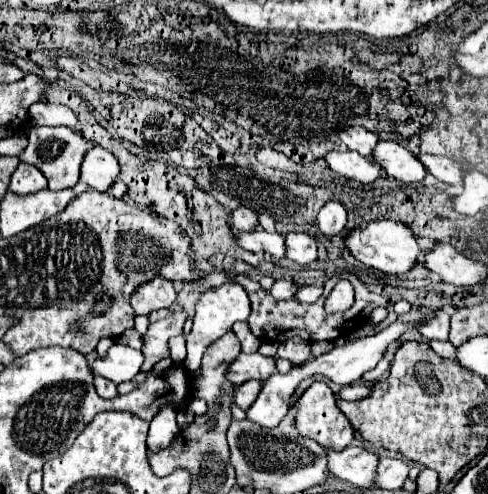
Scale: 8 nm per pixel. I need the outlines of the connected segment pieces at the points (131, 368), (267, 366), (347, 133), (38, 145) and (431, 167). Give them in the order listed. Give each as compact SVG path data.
M113 344L105 356L99 356L91 364L95 376L113 380L115 384L133 380L143 366L143 352L125 344Z
M241 352L237 356L237 360L229 366L227 378L239 386L251 378L265 382L267 378L271 378L277 372L277 358L273 356L263 356L261 352L253 352L253 354L245 354Z
M351 126L347 130L343 130L339 134L341 142L349 148L349 150L355 150L363 156L371 156L371 148L375 148L375 144L379 142L379 136L375 132L369 132L365 130L363 126Z
M33 126L29 130L29 144L27 148L19 154L21 162L37 166L43 176L49 180L49 190L63 190L63 188L73 188L79 180L79 166L83 160L83 154L93 148L91 142L87 142L81 134L67 126L55 126L55 128L37 128Z
M419 154L419 160L427 166L427 170L445 184L463 184L463 168L459 162L445 158L445 156L433 156L433 154Z

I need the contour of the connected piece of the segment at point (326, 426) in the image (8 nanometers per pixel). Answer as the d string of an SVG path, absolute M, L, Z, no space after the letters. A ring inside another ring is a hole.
M313 382L293 400L295 428L301 436L313 438L323 448L343 450L351 444L355 430L341 410L327 410L327 384Z

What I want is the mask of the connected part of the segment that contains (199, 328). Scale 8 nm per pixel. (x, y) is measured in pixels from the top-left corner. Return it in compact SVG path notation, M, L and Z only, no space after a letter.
M225 282L225 284L217 286L217 288L211 288L211 290L203 292L203 296L201 296L201 300L197 304L197 310L195 310L195 320L193 320L191 334L187 336L187 358L185 358L185 360L189 360L189 364L185 362L187 370L189 372L199 370L205 348L211 342L215 342L219 336L229 332L235 322L247 320L249 312L251 312L251 300L247 296L247 290L237 282Z

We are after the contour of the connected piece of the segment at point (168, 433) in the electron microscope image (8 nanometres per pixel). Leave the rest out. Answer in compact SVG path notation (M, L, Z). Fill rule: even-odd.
M165 404L157 414L155 420L151 420L149 436L147 436L147 448L157 452L171 444L171 440L179 434L179 426L175 420L177 410L171 408L171 404Z

